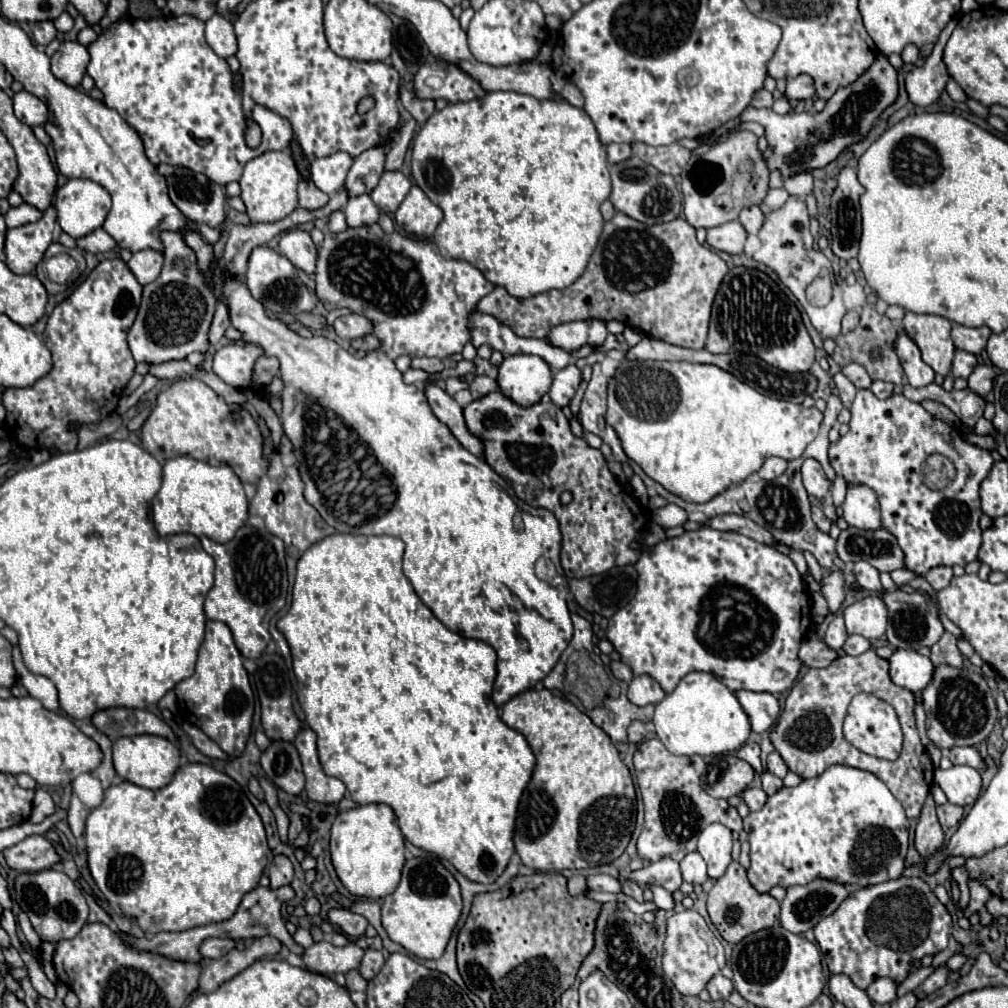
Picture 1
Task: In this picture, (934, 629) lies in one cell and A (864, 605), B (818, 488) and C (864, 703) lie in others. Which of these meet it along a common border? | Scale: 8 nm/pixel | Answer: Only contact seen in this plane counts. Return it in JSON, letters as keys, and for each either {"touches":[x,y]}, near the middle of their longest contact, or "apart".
{"A":{"touches":[887,614]},"B":"apart","C":"apart"}

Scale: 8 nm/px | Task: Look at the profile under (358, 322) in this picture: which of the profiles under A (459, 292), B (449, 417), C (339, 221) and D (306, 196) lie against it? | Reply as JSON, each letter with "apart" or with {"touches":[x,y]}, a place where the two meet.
{"A":{"touches":[364,316]},"B":"apart","C":"apart","D":"apart"}

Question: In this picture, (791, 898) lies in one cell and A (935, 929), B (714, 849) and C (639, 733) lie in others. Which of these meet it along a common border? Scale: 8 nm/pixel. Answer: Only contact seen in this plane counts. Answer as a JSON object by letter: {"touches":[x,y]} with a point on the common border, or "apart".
{"A":{"touches":[835,910]},"B":"apart","C":"apart"}

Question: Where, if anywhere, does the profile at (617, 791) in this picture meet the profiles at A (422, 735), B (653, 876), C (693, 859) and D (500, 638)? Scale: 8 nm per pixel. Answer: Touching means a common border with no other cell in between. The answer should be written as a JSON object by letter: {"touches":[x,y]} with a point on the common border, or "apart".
{"A":{"touches":[528,781]},"B":"apart","C":"apart","D":{"touches":[516,694]}}

